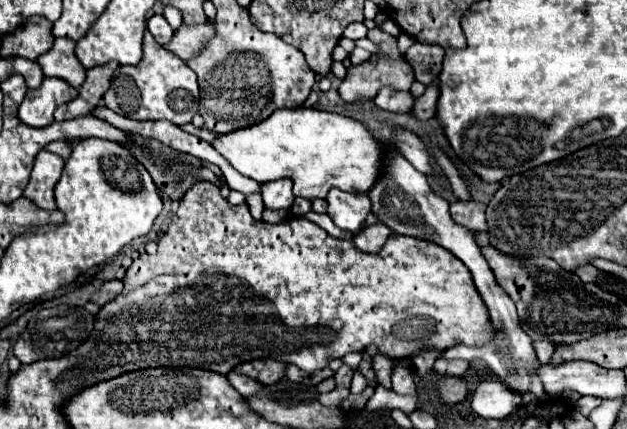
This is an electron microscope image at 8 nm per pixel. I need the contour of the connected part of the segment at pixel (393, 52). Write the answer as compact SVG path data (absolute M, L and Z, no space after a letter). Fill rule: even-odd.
M373 28L373 30L369 30L367 38L381 48L381 56L377 56L377 62L363 62L359 66L347 68L347 76L343 78L343 84L339 86L339 94L341 94L341 100L349 102L349 104L359 102L359 100L373 100L383 86L389 86L393 90L409 90L413 80L415 80L413 78L413 70L409 68L409 64L399 54L395 36L385 34L379 28Z

